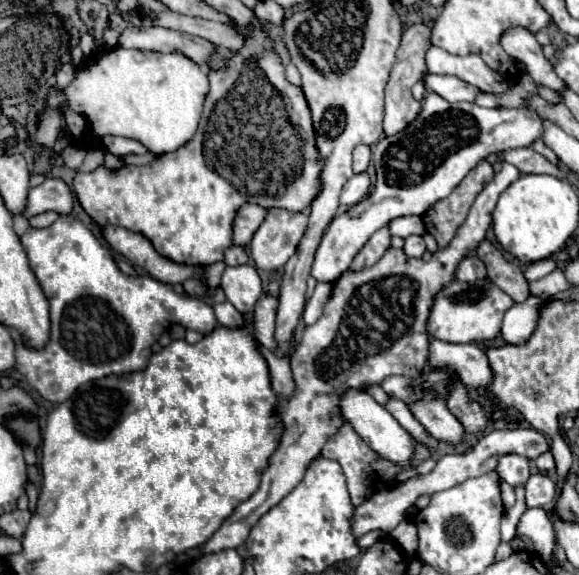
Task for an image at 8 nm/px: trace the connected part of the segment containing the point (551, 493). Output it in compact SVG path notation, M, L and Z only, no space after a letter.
M536 473L526 483L526 505L528 507L542 507L552 509L558 497L556 483L542 473Z

